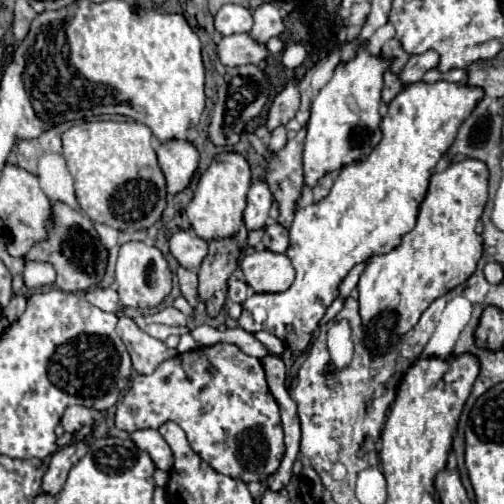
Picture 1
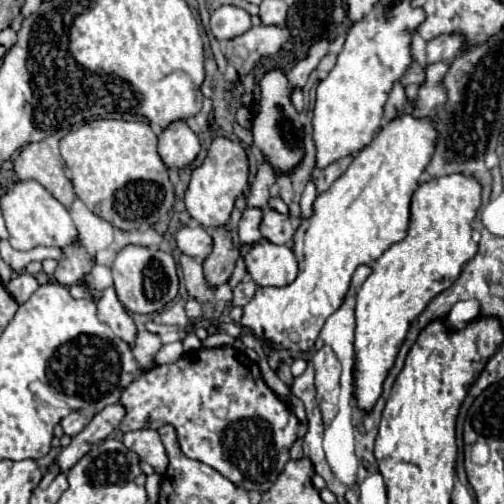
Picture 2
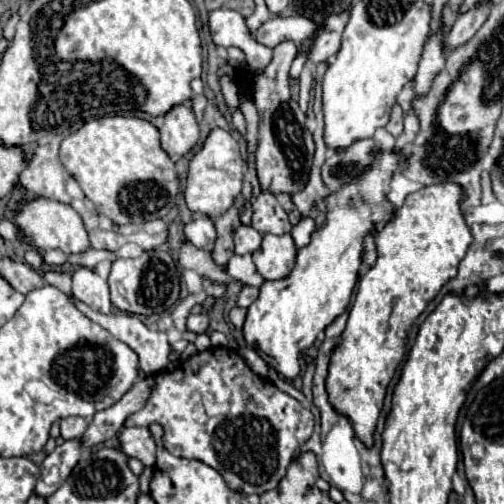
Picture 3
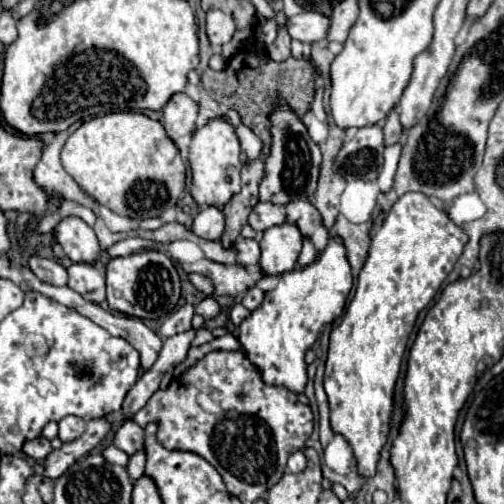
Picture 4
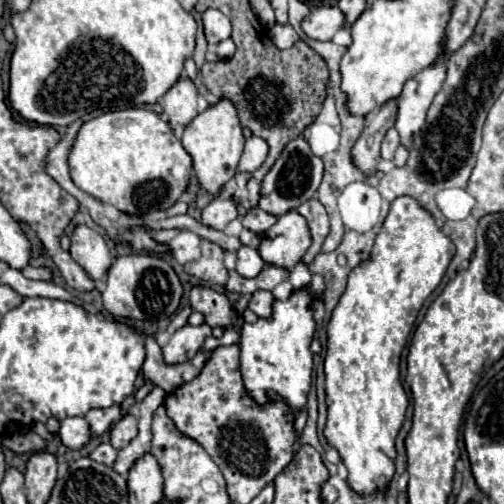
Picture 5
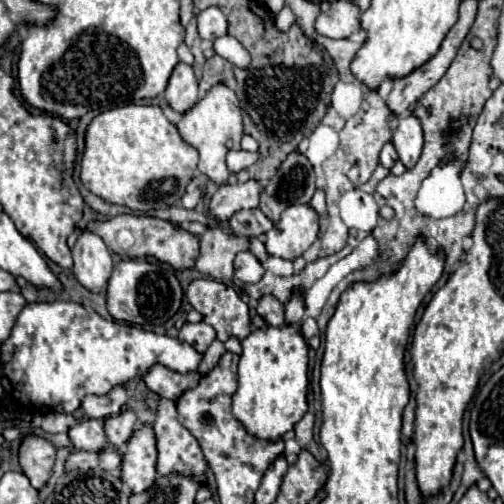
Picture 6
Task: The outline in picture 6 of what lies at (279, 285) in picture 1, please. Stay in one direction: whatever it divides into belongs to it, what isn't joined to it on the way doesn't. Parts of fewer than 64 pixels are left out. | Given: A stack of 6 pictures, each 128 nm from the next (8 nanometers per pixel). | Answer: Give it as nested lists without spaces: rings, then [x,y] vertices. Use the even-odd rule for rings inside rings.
[[[294,204],[282,212],[280,222],[266,234],[266,250],[270,256],[296,260],[318,238],[320,216],[308,204]]]

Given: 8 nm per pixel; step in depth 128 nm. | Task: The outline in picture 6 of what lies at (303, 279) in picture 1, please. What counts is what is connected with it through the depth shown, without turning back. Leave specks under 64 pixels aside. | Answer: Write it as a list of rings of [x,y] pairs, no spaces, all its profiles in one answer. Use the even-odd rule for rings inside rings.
[[[294,326],[252,330],[252,334],[242,342],[242,356],[238,366],[238,390],[232,396],[232,414],[244,426],[244,430],[258,438],[276,442],[306,414],[306,390],[308,390],[308,344]]]

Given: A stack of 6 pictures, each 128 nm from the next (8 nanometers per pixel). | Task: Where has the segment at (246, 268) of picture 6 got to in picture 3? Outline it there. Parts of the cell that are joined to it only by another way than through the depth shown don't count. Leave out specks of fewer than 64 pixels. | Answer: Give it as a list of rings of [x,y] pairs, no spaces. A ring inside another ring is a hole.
[[[240,224],[240,228],[236,230],[236,236],[234,236],[234,242],[236,242],[236,254],[240,254],[240,256],[254,254],[260,248],[262,236],[252,226]]]

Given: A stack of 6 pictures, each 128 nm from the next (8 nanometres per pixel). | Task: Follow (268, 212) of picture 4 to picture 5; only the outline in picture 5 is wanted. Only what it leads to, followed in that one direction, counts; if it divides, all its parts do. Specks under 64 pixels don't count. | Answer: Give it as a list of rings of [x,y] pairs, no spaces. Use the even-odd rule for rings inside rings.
[[[250,208],[244,216],[242,216],[242,226],[256,232],[256,234],[264,234],[272,224],[276,222],[276,216],[260,210],[260,208]]]

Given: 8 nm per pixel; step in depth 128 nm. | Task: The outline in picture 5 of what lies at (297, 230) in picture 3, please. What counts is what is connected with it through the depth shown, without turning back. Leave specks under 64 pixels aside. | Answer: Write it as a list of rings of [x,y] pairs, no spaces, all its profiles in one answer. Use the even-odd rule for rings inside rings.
[[[296,264],[296,268],[290,272],[290,284],[292,284],[292,290],[302,290],[302,288],[308,288],[312,280],[312,274],[308,272],[308,266],[306,264]]]

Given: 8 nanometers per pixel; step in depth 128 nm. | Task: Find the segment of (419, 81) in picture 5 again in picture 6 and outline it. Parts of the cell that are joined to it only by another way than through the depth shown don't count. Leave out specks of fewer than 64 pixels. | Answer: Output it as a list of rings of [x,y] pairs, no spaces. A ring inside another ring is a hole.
[[[406,114],[400,118],[400,124],[392,136],[392,144],[400,156],[400,162],[406,168],[414,168],[422,152],[422,126],[416,116]]]

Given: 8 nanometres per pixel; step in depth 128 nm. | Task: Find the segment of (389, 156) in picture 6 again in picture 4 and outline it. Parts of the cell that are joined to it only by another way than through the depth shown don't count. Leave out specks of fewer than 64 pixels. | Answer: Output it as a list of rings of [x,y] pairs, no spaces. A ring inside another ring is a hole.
[[[392,112],[392,114],[386,118],[386,122],[384,122],[384,144],[386,144],[386,146],[396,144],[398,138],[400,138],[400,134],[402,134],[402,128],[400,128],[398,114]]]

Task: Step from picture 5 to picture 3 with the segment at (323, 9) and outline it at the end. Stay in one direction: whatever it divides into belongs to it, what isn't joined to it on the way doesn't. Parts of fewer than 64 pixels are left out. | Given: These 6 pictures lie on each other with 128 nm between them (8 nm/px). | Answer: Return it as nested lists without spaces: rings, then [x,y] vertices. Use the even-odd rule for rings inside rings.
[[[274,16],[258,28],[256,40],[268,48],[274,48],[284,40],[300,44],[312,38],[316,30],[318,30],[316,22],[306,16]]]

